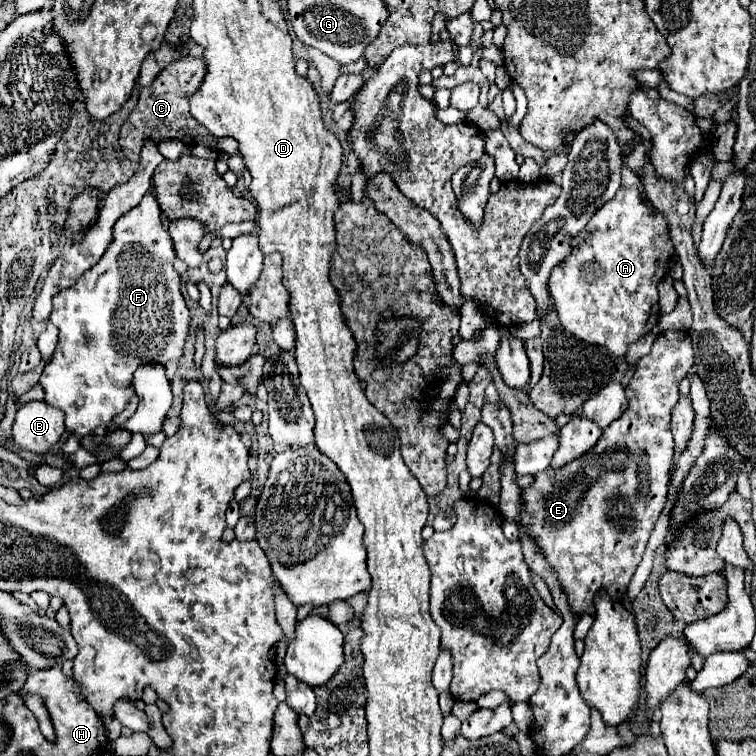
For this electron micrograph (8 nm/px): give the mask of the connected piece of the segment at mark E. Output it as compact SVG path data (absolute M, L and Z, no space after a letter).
M675 330L659 334L653 350L637 362L635 372L625 386L629 400L627 410L601 434L595 448L563 468L537 474L533 486L523 490L525 510L529 516L523 512L521 520L529 526L549 564L557 570L569 596L569 606L575 614L595 612L593 596L599 588L605 588L613 600L619 600L641 562L653 524L661 516L667 500L667 472L673 464L673 434L669 428L671 408L679 402L679 382L689 374L691 366L693 346L689 332Z

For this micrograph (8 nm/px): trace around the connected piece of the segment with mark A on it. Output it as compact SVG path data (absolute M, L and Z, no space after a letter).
M619 188L615 198L601 206L591 218L591 224L573 238L573 252L563 266L553 268L551 272L549 288L563 328L583 342L599 344L615 356L625 356L629 344L637 342L659 322L657 284L669 272L673 258L675 248L669 240L669 228L663 214L653 216L649 206L641 202L637 188Z

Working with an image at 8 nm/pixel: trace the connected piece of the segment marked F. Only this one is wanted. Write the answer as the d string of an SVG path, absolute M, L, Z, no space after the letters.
M151 188L133 210L115 222L113 240L101 260L89 268L75 286L55 294L51 322L59 330L59 342L51 362L39 378L39 384L45 390L45 402L65 412L65 430L69 432L63 442L65 454L75 454L81 448L83 436L91 436L99 426L109 426L113 418L125 410L135 394L135 388L131 388L131 376L139 364L151 364L151 360L167 364L169 360L181 358L191 314L181 292L181 276L173 264L173 240L161 224L161 210Z

